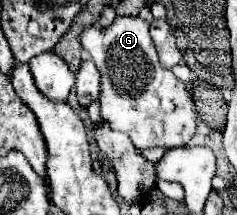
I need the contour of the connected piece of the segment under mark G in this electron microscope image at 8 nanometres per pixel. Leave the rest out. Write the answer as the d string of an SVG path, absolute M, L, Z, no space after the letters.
M117 16L113 26L109 28L101 28L101 26L87 28L81 34L81 44L85 54L101 70L101 96L99 96L101 118L109 122L113 130L125 132L139 150L157 148L157 146L177 148L177 146L187 146L191 142L195 134L195 120L197 120L191 92L181 80L173 76L171 70L159 64L147 20L143 20L141 16Z

